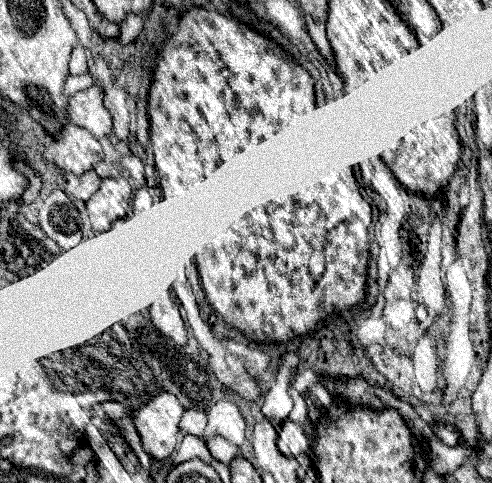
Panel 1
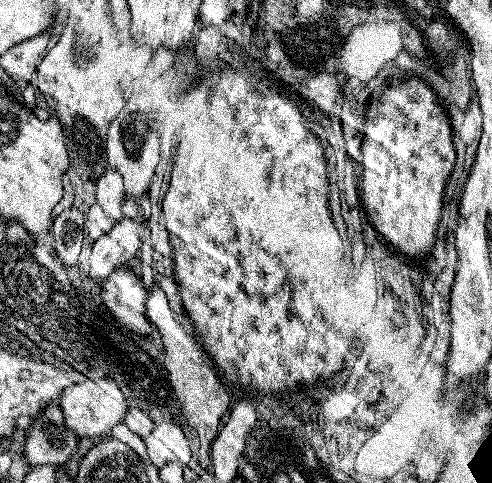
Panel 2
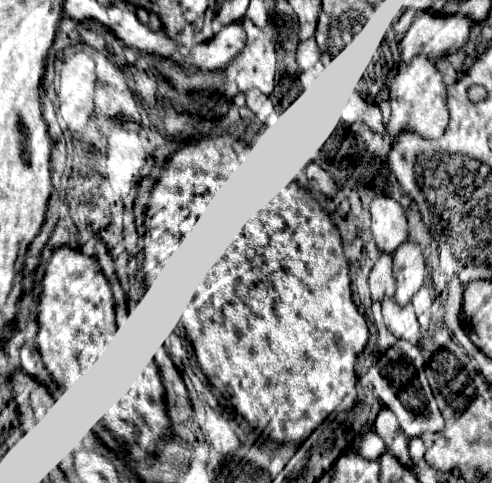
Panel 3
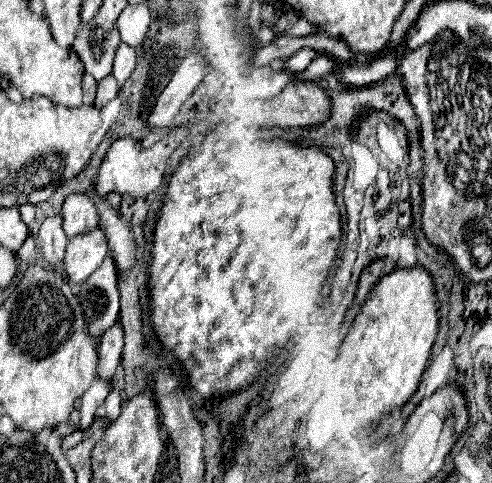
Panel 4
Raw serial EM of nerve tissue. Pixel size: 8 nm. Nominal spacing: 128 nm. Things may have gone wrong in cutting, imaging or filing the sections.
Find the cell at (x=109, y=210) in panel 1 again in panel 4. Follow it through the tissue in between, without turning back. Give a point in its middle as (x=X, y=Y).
(x=79, y=217)

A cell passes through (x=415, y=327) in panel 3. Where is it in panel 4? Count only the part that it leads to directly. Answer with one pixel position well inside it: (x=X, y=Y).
(x=83, y=254)

